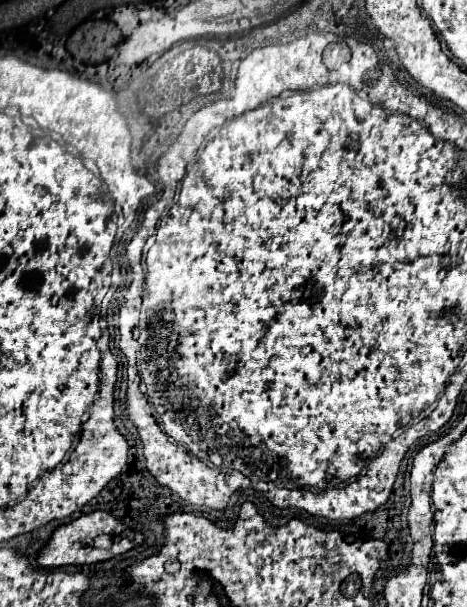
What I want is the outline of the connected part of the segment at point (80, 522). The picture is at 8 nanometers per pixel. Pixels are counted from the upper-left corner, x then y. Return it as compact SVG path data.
M94 511L90 515L82 515L80 519L76 519L72 523L66 523L66 525L60 525L58 529L54 529L54 533L48 539L48 543L38 551L36 563L38 563L38 567L60 567L60 565L84 565L84 563L106 561L106 559L110 559L114 555L126 553L128 549L134 547L134 543L130 539L126 539L126 537L118 537L116 543L110 549L98 549L94 545L94 539L98 535L104 535L104 533L120 535L124 529L126 527L116 517L112 517L106 511Z

